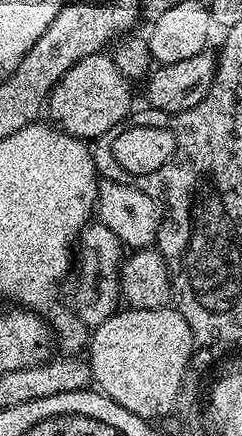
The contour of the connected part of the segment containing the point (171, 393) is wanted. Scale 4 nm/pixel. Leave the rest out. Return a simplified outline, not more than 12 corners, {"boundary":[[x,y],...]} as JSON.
{"boundary":[[175,307],[93,329],[91,379],[142,419],[175,411],[196,344]]}

